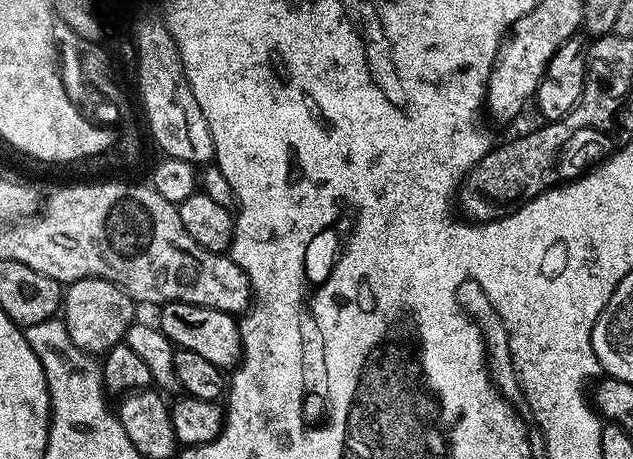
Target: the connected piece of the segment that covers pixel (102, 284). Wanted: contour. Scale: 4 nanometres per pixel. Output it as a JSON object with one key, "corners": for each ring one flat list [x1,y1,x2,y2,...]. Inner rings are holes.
{"corners":[[82,278,66,287,61,307,61,322,70,345,74,349,76,346,76,351,103,356,128,337,136,321,135,310,136,303,131,301,121,287,104,278]]}

